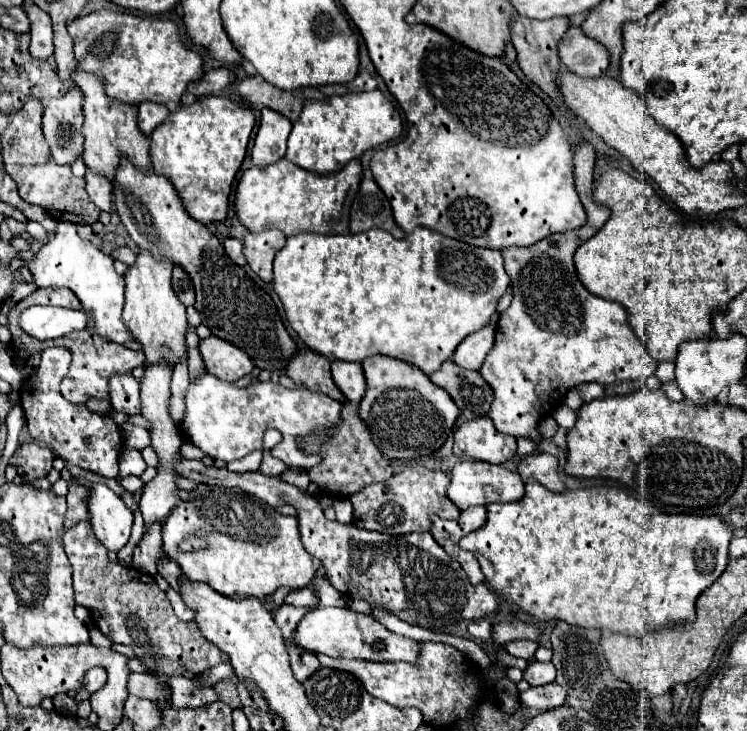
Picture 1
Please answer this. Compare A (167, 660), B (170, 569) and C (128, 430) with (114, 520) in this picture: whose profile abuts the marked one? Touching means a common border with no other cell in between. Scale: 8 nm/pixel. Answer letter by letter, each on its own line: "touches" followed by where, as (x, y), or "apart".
A: touches (96, 536)
B: apart
C: apart

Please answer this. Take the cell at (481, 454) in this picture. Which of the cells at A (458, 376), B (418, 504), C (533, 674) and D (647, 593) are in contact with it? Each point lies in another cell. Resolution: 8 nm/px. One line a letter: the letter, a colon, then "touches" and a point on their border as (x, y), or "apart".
A: touches (478, 416)
B: apart
C: apart
D: touches (480, 460)

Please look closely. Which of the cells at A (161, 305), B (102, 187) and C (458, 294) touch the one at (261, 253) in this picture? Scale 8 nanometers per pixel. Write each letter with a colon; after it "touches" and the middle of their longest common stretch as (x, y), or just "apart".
A: apart
B: apart
C: touches (274, 258)

